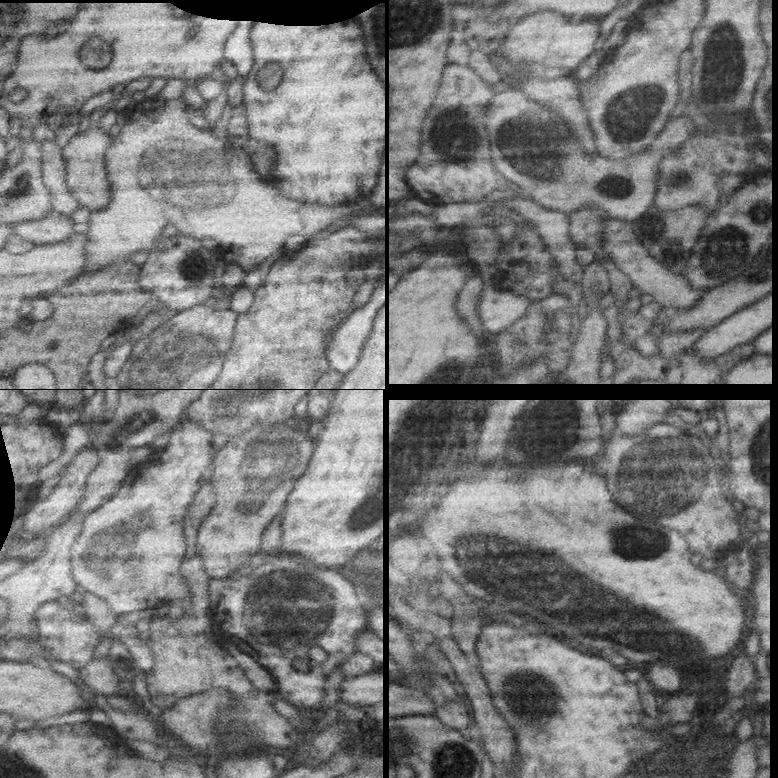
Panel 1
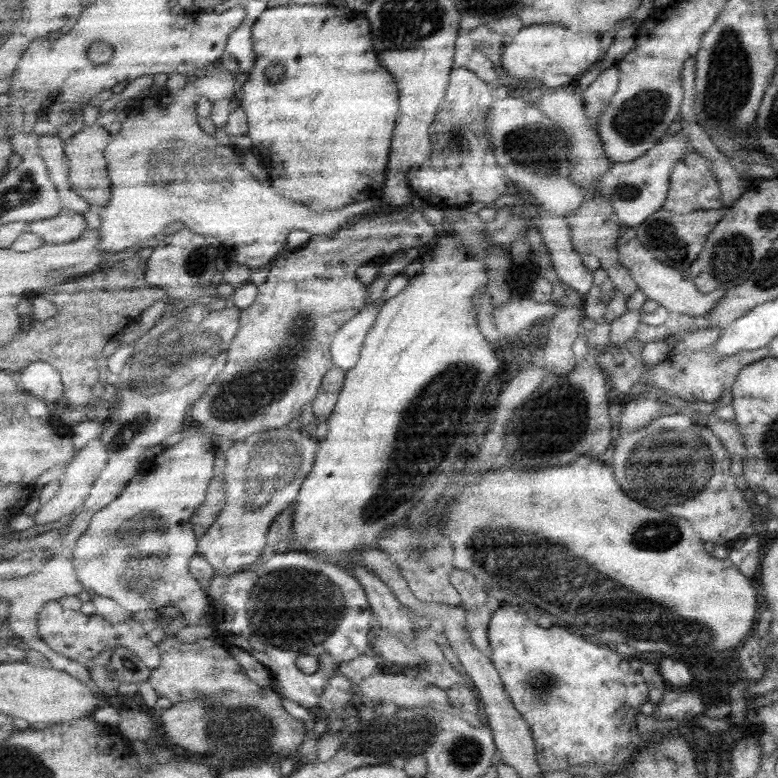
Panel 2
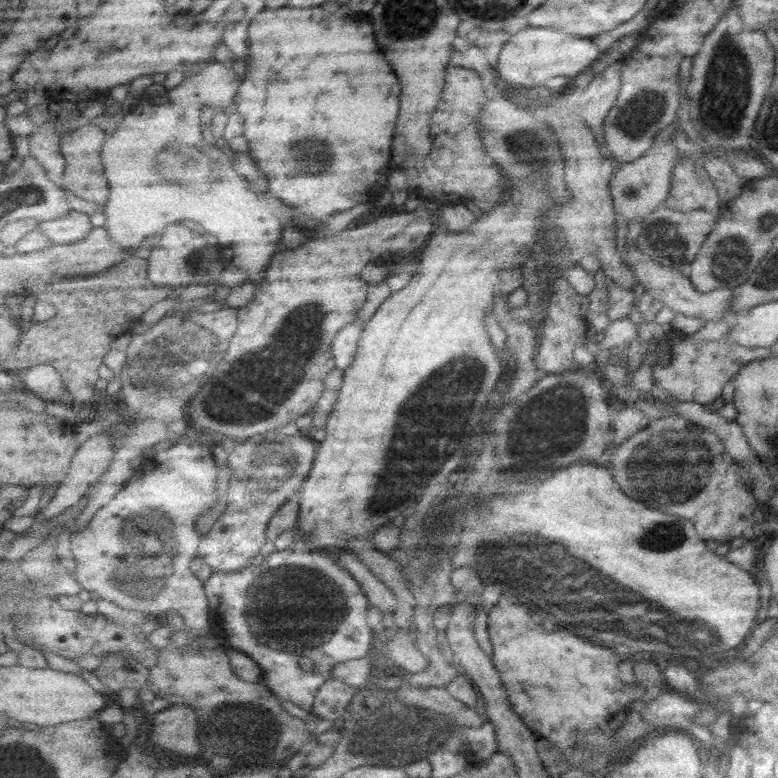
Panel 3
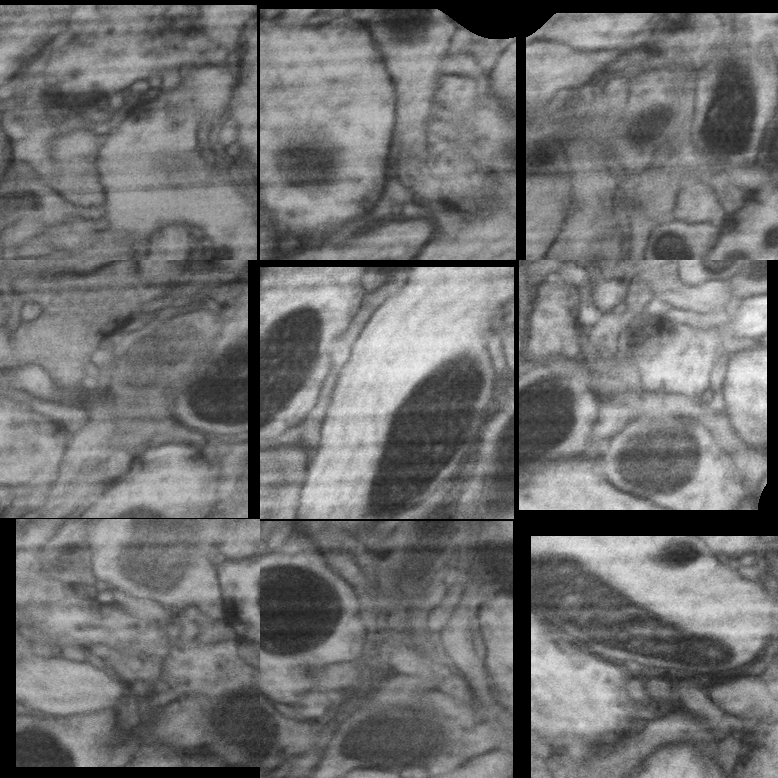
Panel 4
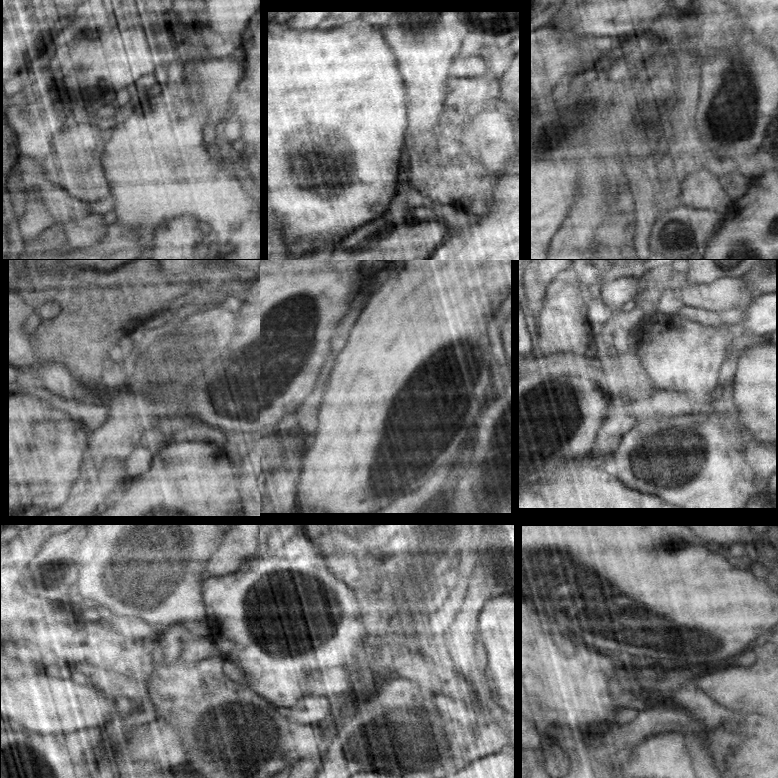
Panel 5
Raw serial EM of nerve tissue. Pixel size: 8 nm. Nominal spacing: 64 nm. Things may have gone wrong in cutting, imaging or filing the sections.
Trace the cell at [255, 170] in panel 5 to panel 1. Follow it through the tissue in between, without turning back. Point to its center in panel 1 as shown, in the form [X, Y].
[330, 119]

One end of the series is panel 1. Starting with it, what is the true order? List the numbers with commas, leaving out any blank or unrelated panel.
1, 2, 3, 4, 5

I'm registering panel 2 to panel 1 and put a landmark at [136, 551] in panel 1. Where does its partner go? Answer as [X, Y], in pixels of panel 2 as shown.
[142, 550]

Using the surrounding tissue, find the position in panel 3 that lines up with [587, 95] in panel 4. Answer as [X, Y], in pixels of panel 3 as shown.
[580, 82]

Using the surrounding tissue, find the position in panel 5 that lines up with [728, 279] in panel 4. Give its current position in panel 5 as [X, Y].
[738, 277]

